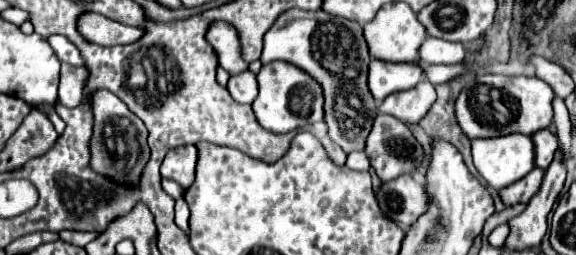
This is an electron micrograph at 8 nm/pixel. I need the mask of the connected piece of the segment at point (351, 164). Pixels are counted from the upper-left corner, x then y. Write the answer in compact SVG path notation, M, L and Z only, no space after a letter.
M364 152L350 154L346 160L346 166L352 170L370 170L370 162L368 162L368 156Z

